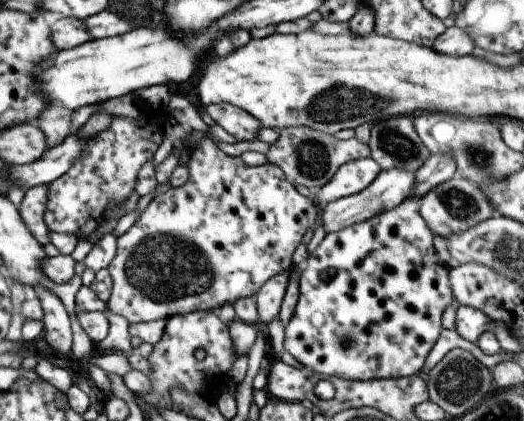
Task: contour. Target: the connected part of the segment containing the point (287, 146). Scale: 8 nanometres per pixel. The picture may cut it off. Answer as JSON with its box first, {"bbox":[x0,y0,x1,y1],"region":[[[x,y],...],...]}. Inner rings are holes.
{"bbox":[266,126,371,193],"region":[[[305,126],[275,130],[278,138],[274,144],[270,144],[270,149],[266,151],[266,160],[280,167],[289,183],[294,186],[306,186],[312,193],[328,184],[343,164],[368,158],[371,153],[368,143],[361,143],[355,138],[340,140],[335,136]]]}

